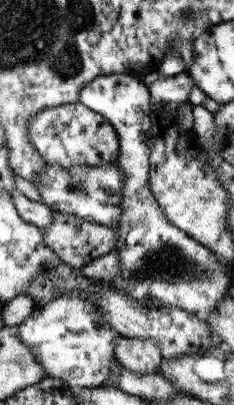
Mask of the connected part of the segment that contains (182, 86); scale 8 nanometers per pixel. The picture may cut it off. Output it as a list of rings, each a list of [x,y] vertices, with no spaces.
[[[187,73],[174,76],[158,77],[158,81],[152,81],[148,86],[153,105],[158,109],[174,111],[178,105],[188,101],[188,95],[195,85],[192,77]]]

